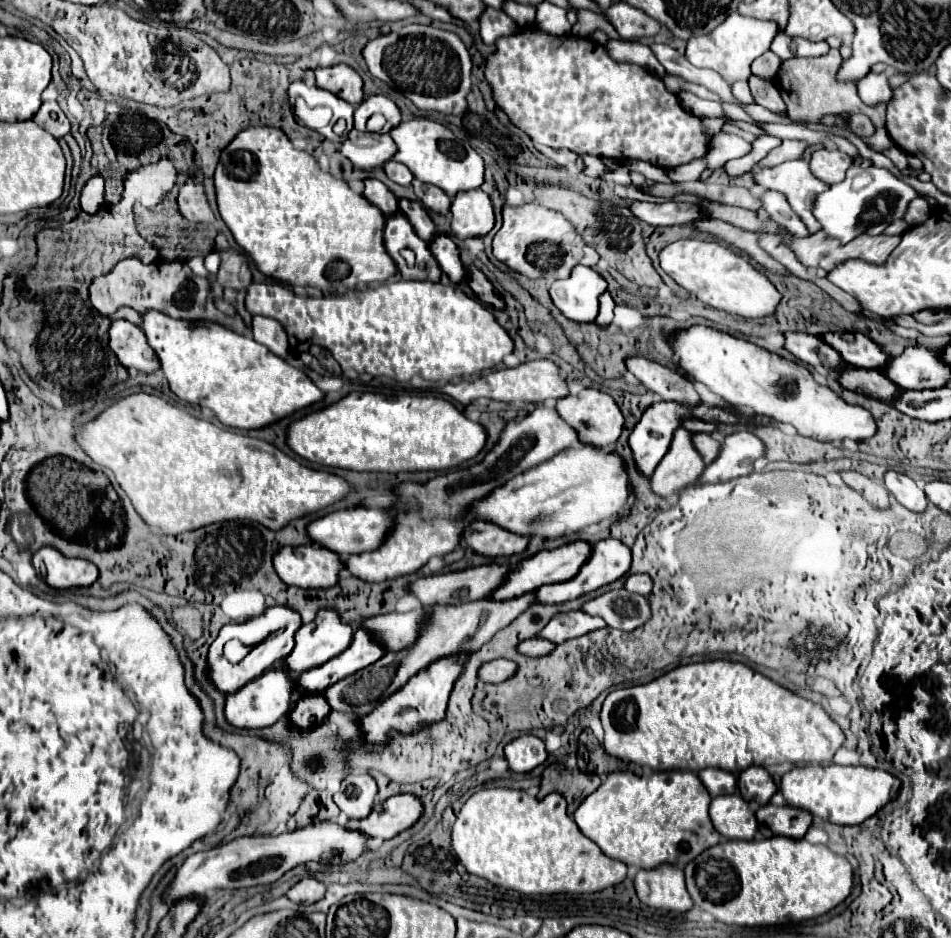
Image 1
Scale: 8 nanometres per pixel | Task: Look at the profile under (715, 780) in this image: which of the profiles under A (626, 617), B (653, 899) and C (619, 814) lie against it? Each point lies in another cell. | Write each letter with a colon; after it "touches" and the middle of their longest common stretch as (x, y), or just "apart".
A: apart
B: apart
C: touches (704, 785)

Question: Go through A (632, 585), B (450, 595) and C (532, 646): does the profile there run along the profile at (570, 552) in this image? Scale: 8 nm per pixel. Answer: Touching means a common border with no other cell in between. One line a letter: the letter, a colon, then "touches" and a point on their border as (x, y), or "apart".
A: apart
B: touches (500, 583)
C: apart

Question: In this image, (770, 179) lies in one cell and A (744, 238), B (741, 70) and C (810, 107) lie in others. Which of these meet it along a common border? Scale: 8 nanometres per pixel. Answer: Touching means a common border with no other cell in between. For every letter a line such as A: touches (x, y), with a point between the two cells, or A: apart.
A: apart
B: apart
C: apart

